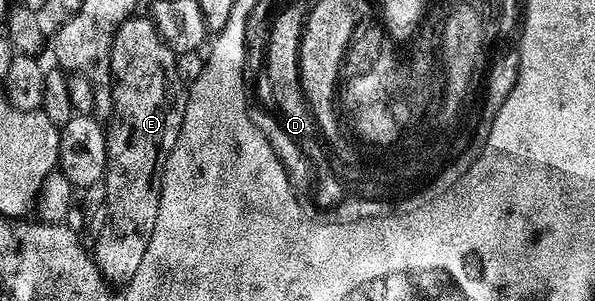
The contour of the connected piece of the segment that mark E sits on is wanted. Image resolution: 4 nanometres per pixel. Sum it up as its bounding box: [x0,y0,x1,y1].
[90,16,187,284]

